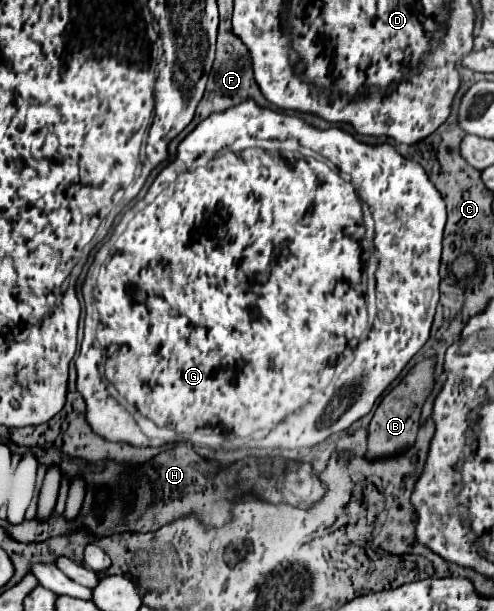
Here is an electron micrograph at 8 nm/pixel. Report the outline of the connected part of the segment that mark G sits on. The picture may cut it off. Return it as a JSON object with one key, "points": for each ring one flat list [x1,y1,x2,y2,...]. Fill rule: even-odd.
{"points":[[244,100,242,104,228,108,226,112,210,114,178,144,178,154,175,159,158,174,143,200,135,201,134,205,121,215,113,231,116,240,112,240,110,242,112,248,108,248,110,254,102,262,98,262,96,268,92,266,83,284,83,289,86,290,84,300,88,304,86,326,84,326,82,348,74,364,78,370,76,390,86,402,86,422,90,424,92,432,102,436,104,440,126,442,134,444,136,448,162,446,168,442,190,442,194,446,206,446,212,450,238,450,238,448,294,450,294,448,312,448,324,442,328,436,346,430,348,426,352,426,356,420,360,420,372,410,378,396,396,380,396,376,402,372,408,360,424,346,424,342,430,336,430,326,440,294,438,268,440,268,444,226,446,226,446,202,436,190,436,186,430,182,426,170,418,162,398,154,396,148,390,144,358,142,350,132,342,128,318,130,306,124,298,116,288,116,270,108,260,108,258,104,254,104,254,100],[292,140,306,147,300,144,291,145],[270,152,280,152,285,160,268,158,270,162,266,162,266,158,262,156,264,154,268,156],[319,154,328,158,330,166,324,160,311,158],[340,172,350,174,354,186,348,180,344,180],[360,196,370,206,376,222,374,246,378,256,378,270,376,270,378,314,372,330,368,332,368,340,362,340,362,336,368,330,368,314,364,300,366,284,362,284,362,274,364,274,364,254,370,252,370,242,366,240,366,228,362,224],[348,346,354,346,356,358,344,372,338,373,336,366,342,360,342,354]]}

